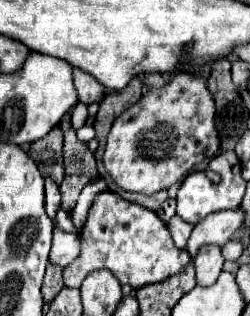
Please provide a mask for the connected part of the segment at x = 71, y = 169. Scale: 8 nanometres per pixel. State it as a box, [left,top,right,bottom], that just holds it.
[60,112,96,212]

